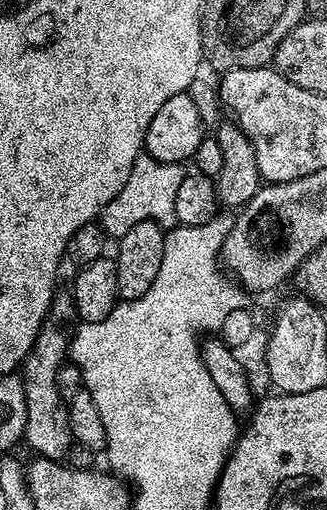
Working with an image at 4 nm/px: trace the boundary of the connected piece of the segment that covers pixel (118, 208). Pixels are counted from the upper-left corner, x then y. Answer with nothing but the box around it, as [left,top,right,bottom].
[99,153,186,239]

